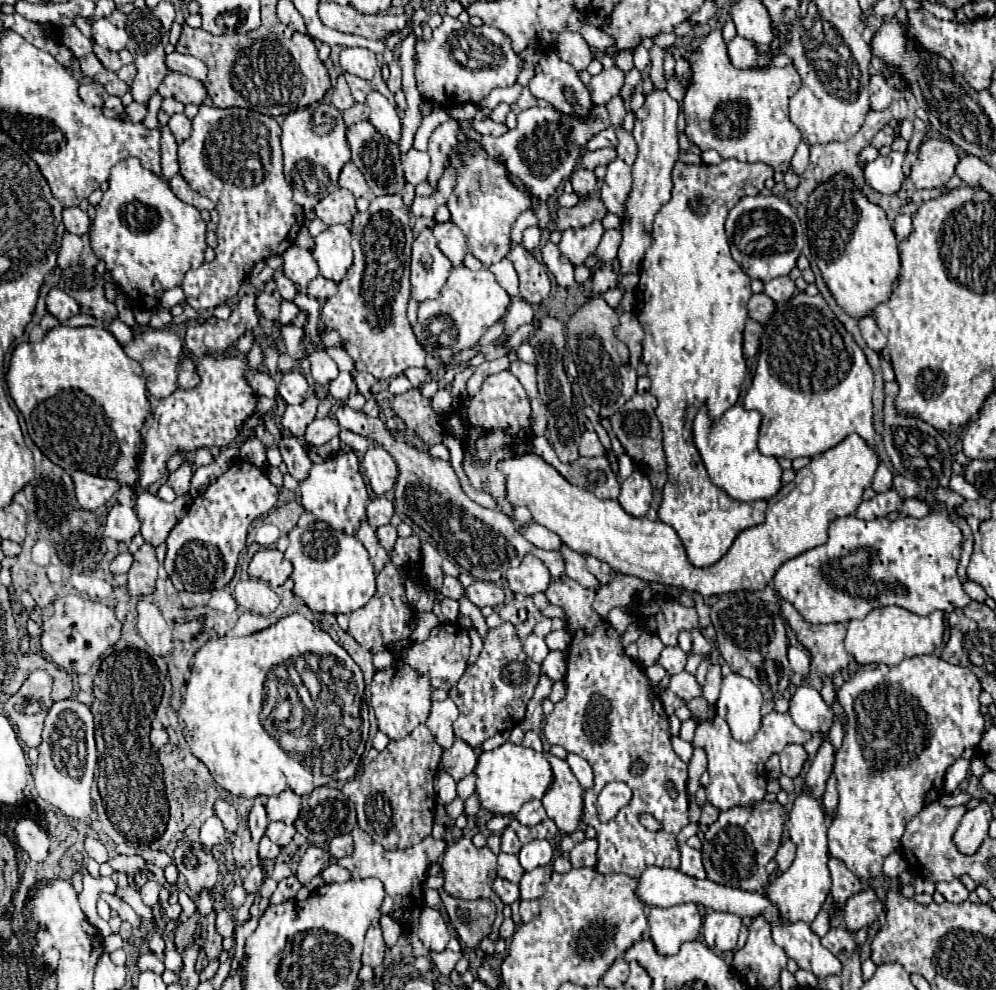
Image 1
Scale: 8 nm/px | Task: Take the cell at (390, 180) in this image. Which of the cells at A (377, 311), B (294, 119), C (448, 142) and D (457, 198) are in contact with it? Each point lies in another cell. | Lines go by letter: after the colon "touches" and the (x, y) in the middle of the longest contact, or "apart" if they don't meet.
A: touches (386, 194)
B: touches (348, 144)
C: apart
D: apart

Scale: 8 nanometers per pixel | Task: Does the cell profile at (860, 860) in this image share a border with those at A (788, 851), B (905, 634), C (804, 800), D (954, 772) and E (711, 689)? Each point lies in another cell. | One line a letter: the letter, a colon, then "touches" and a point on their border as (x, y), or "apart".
A: apart
B: touches (896, 664)
C: touches (826, 840)
D: touches (945, 773)
E: apart

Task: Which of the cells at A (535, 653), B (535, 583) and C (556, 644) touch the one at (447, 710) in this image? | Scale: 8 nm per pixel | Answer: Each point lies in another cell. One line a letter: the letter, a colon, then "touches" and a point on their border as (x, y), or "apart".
A: apart
B: apart
C: apart

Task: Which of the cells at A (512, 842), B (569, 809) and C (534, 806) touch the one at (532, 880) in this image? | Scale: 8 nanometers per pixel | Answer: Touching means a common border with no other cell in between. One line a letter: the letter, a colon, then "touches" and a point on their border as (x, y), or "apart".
A: apart
B: apart
C: apart

